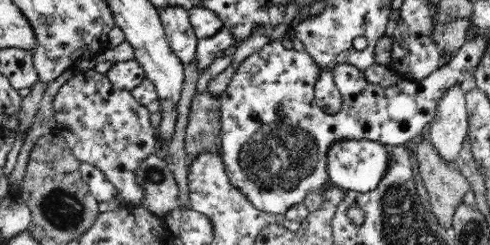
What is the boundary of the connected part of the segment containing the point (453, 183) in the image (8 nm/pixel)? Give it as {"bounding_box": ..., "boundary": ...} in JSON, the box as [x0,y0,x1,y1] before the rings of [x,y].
{"bounding_box":[414,138,472,229],"boundary":[[[423,138],[417,143],[417,150],[415,150],[414,153],[417,158],[419,174],[429,194],[431,212],[443,227],[450,229],[453,224],[453,214],[455,214],[457,206],[464,202],[463,196],[465,196],[469,190],[472,190],[471,183],[465,178],[461,170],[458,169],[458,166],[453,162],[447,162],[437,150],[435,150],[433,143],[427,140],[427,138]]]}

